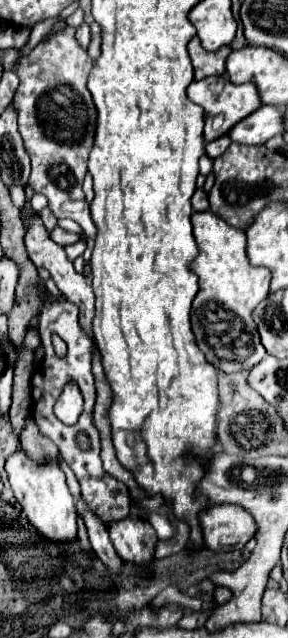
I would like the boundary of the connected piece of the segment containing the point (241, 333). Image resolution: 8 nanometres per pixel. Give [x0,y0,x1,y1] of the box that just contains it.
[190,212,270,370]

